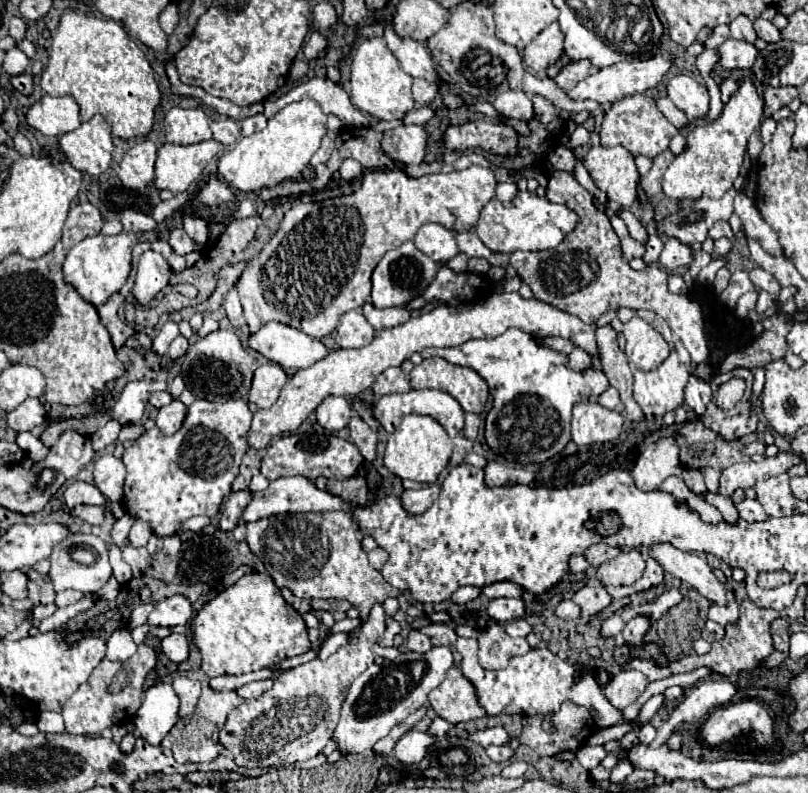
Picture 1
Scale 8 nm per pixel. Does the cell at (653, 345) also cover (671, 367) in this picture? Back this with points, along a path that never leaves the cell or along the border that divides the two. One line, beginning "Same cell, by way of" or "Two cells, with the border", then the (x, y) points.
Two cells, with the border (633, 369), (637, 368), (639, 371), (644, 372), (657, 369), (670, 354)

